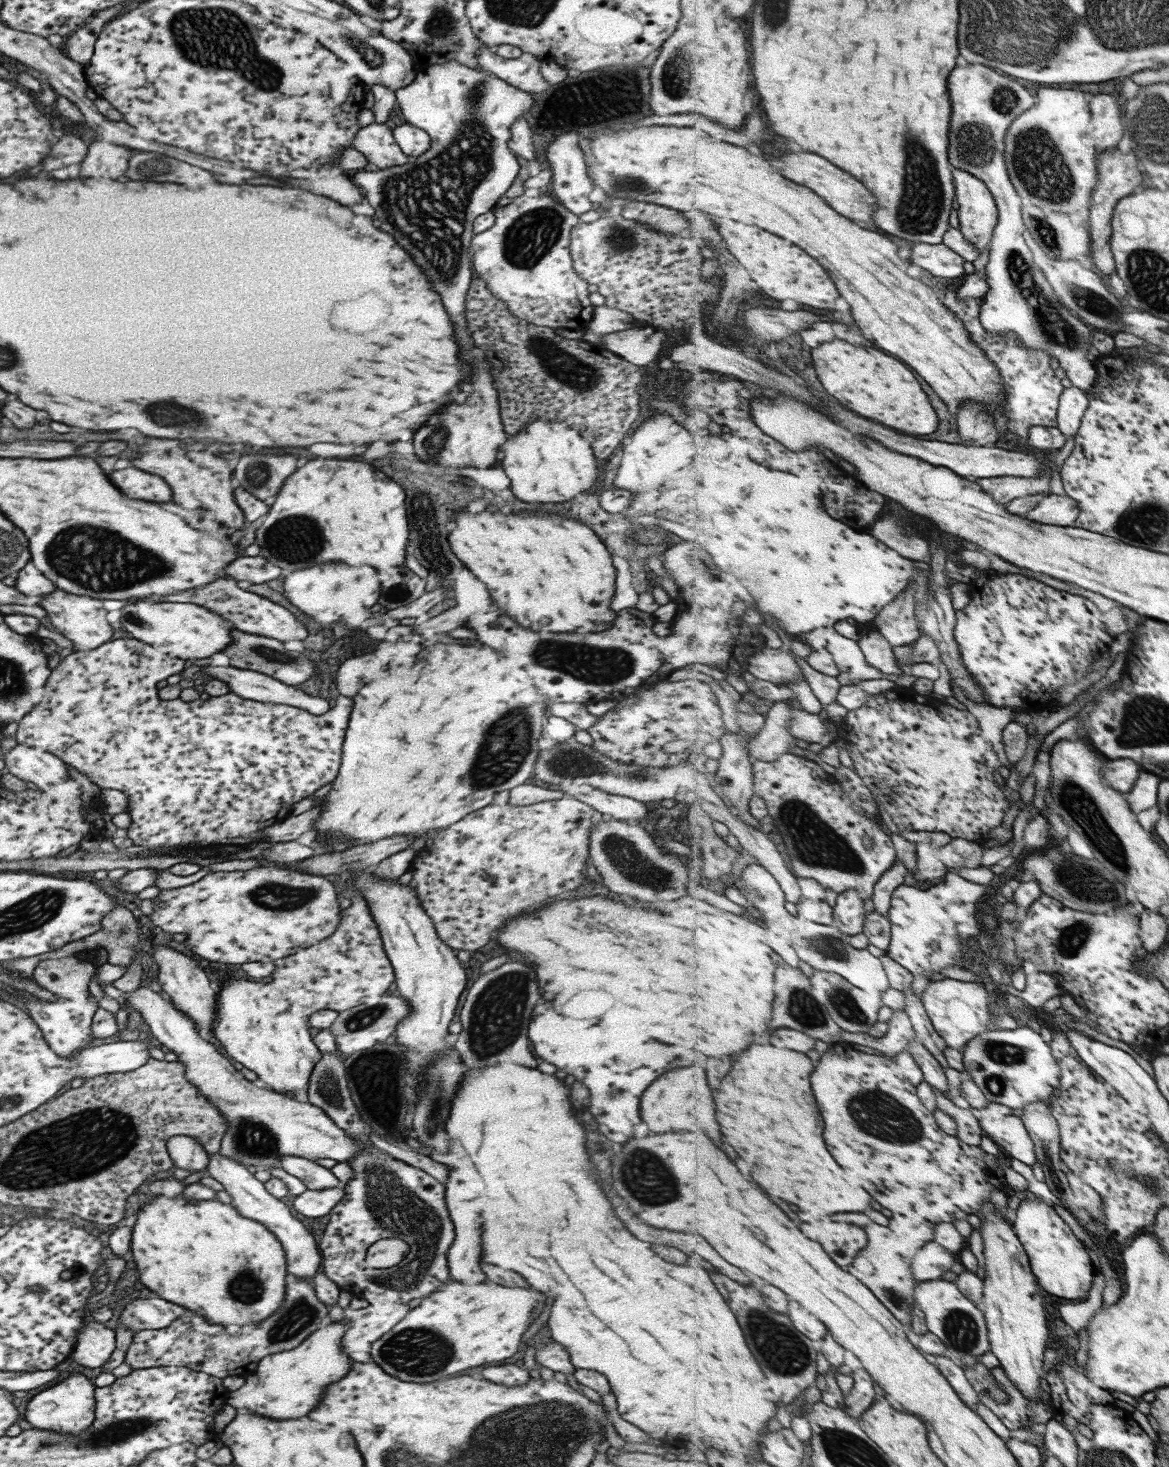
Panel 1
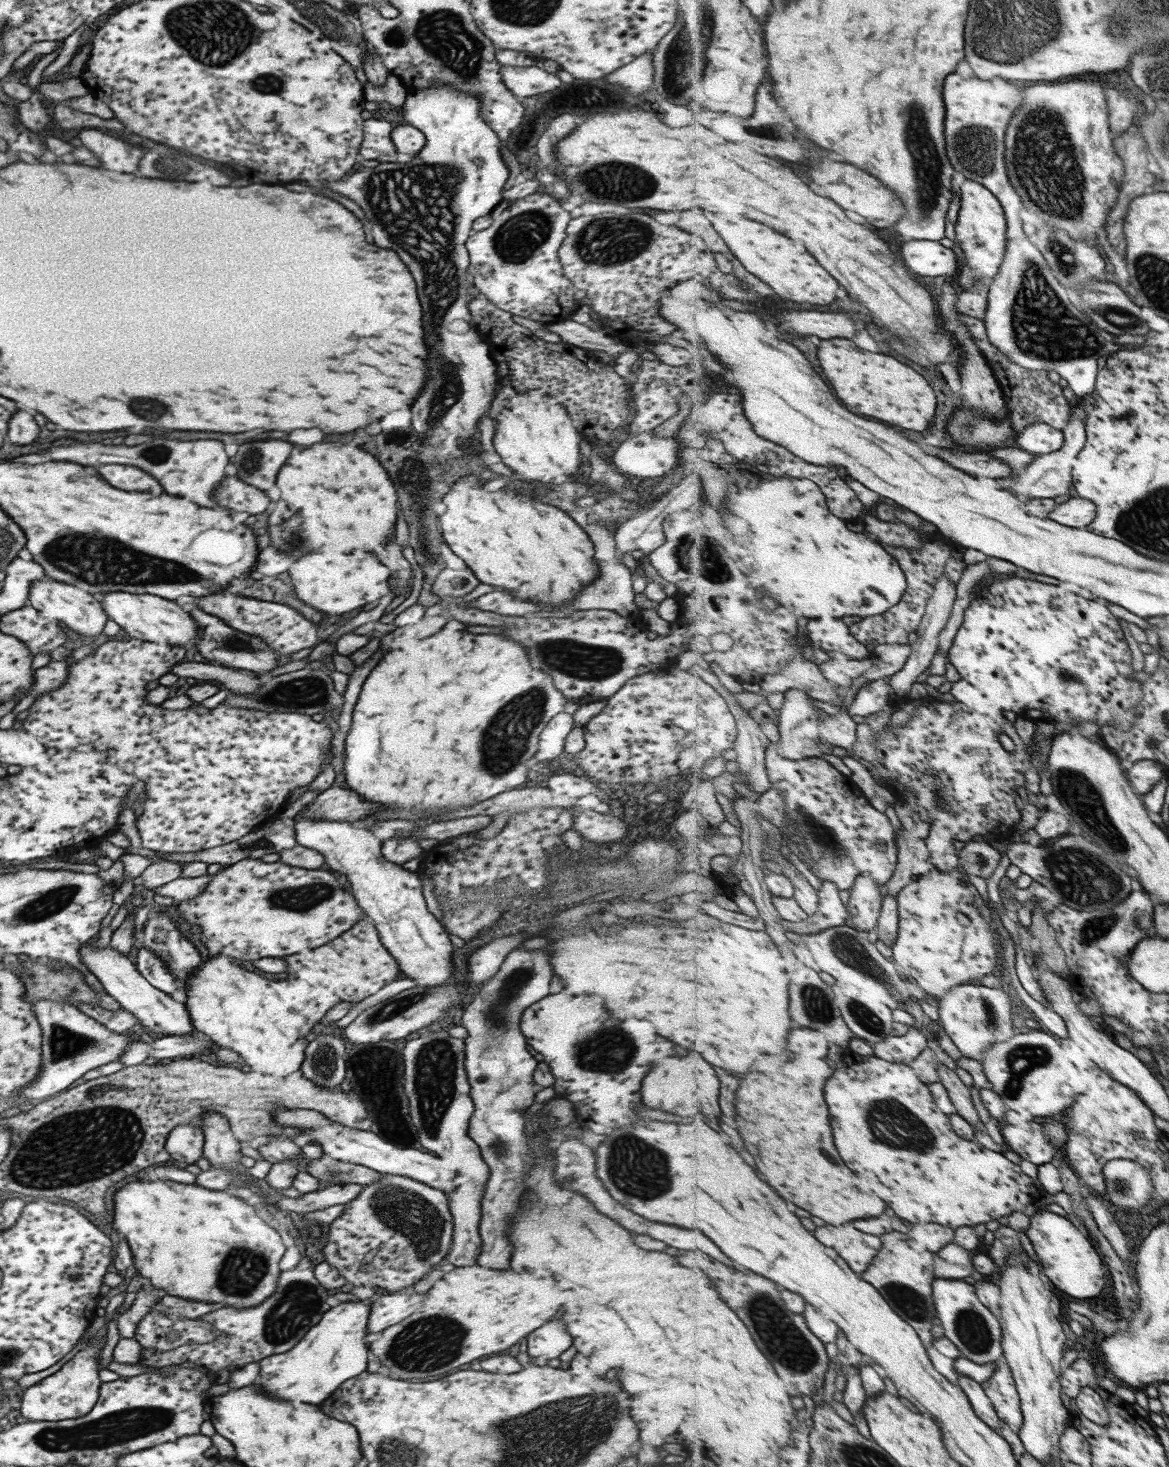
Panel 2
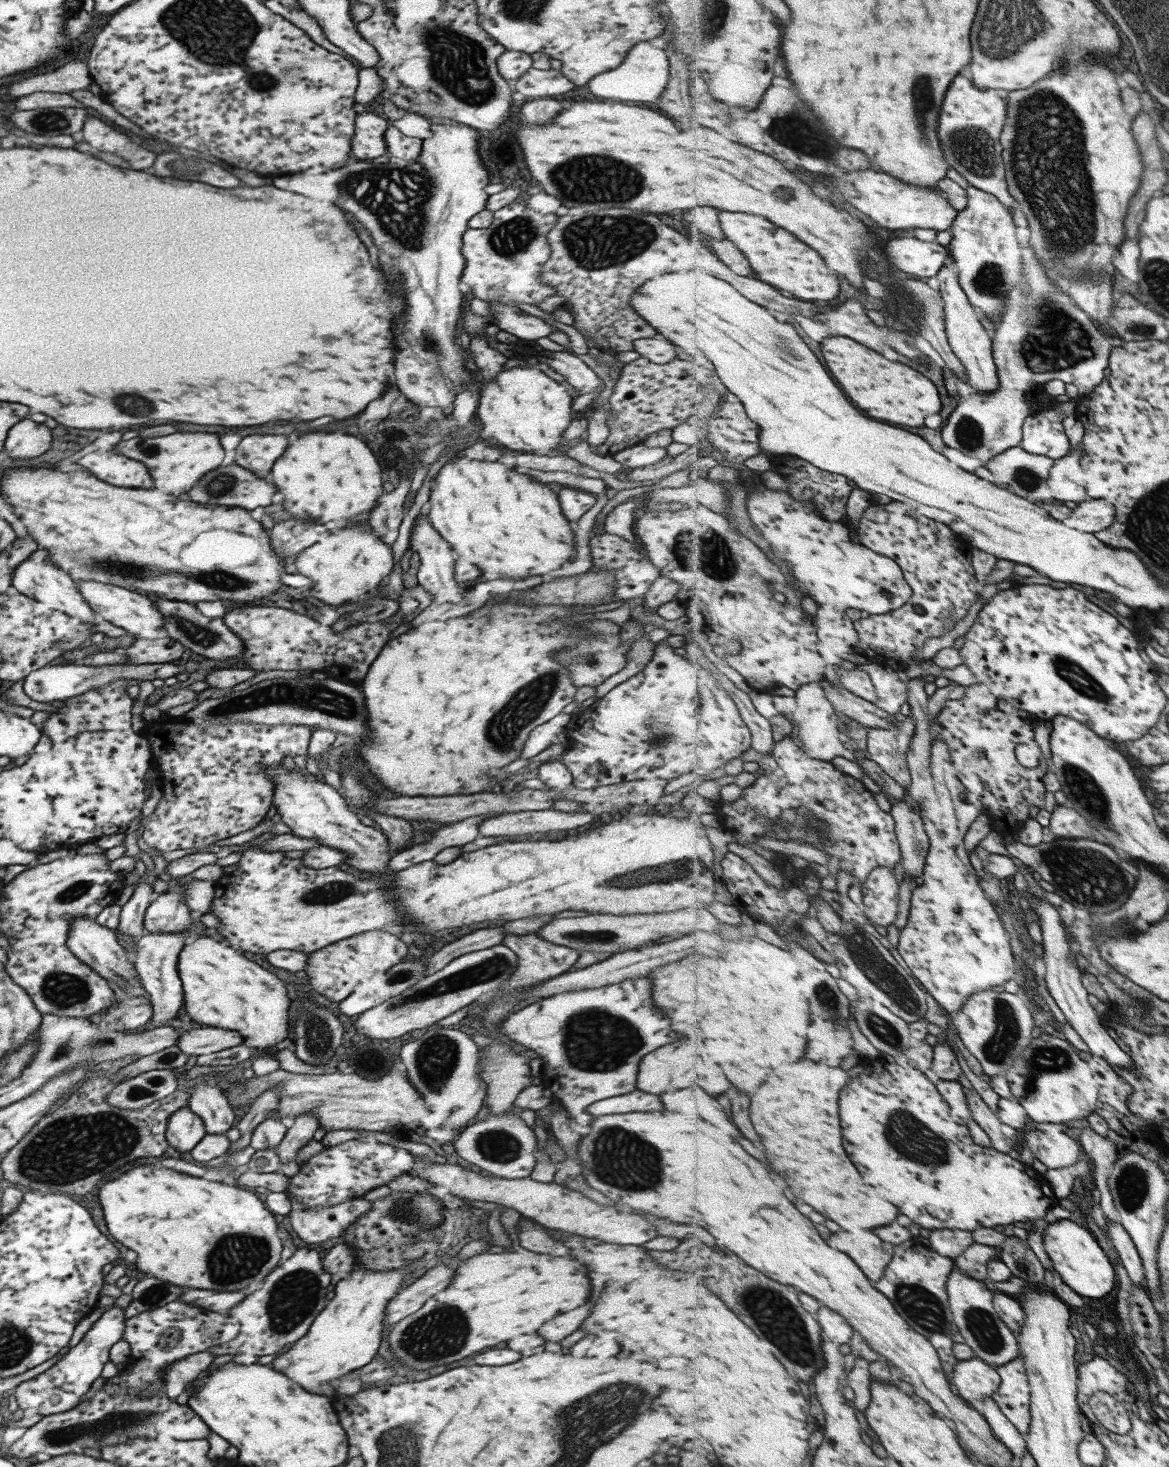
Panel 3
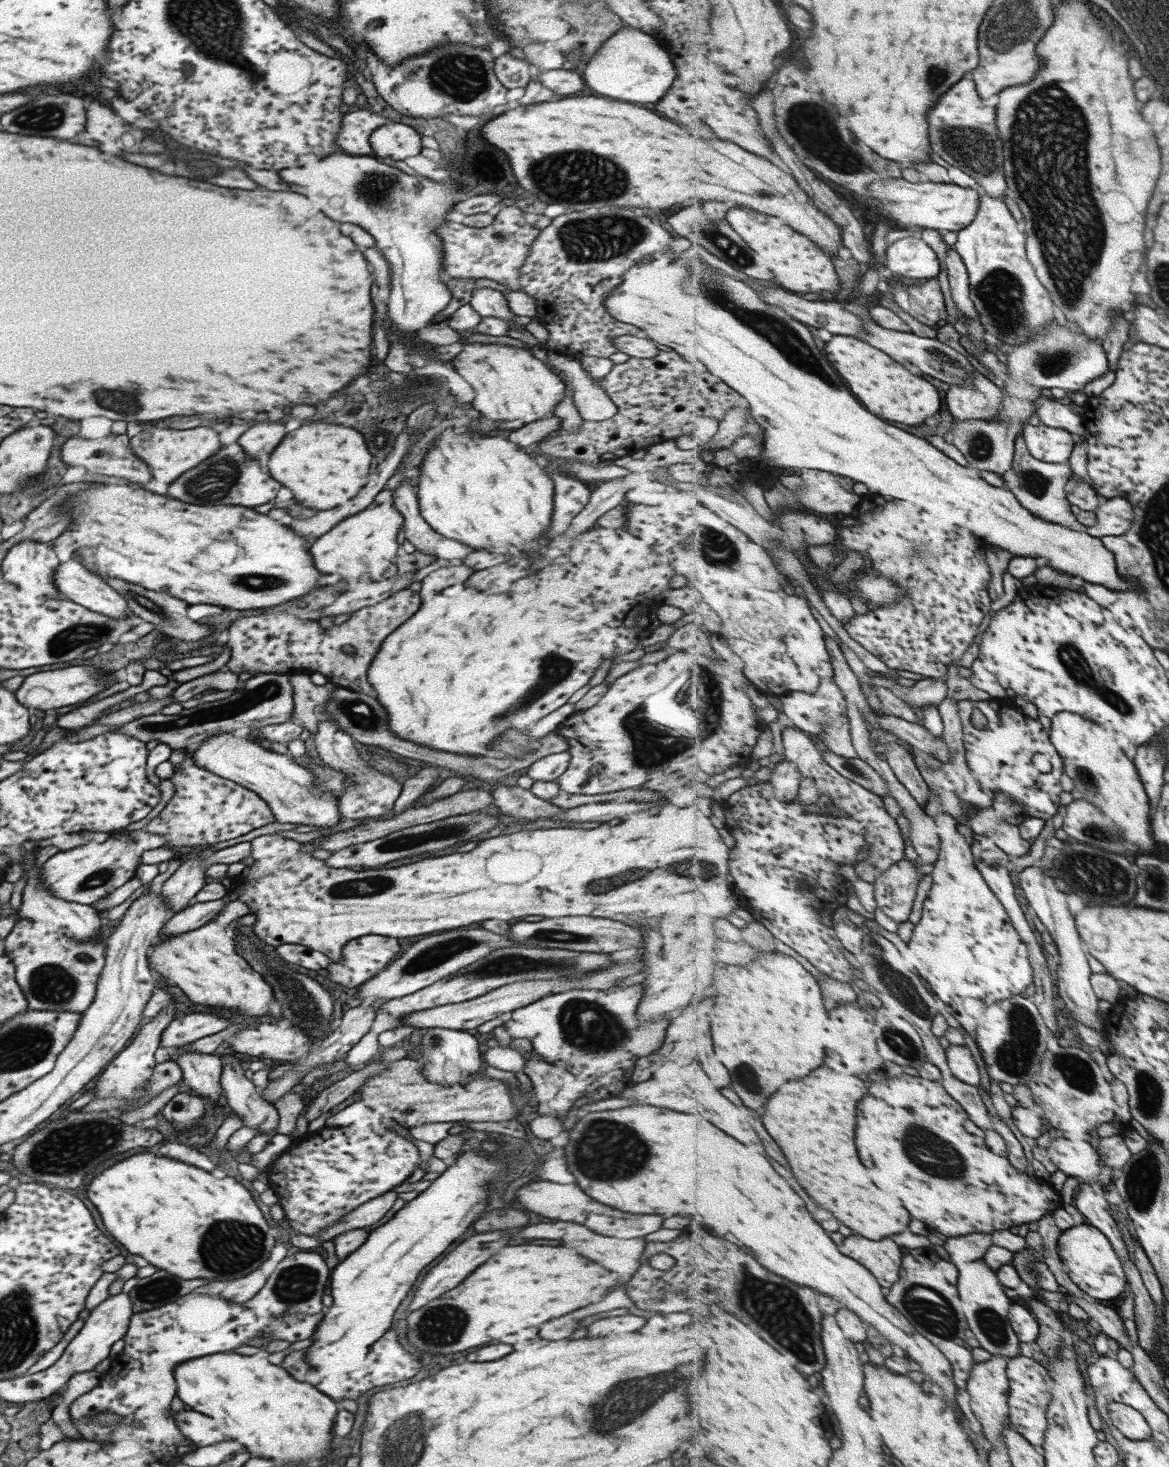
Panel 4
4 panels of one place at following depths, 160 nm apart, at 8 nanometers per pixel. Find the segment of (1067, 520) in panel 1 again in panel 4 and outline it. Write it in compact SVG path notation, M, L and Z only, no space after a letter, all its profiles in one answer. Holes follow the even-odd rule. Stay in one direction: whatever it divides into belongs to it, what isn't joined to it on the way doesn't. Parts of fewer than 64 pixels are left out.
M1115 497L1101 502L1096 512L1095 526L1085 527L1091 536L1121 536L1131 531L1134 506L1127 499Z

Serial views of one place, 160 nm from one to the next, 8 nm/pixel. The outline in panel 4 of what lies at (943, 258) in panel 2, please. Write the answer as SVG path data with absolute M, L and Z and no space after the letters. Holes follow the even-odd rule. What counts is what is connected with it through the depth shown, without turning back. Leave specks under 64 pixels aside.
M920 234L892 243L887 250L887 264L900 280L929 280L941 274L941 262L935 250Z

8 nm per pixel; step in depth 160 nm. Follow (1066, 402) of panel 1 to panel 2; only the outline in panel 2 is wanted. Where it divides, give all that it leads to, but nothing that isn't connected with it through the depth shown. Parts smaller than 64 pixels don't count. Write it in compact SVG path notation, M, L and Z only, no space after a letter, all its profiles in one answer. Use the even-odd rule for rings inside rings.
M1075 394L1075 398L1071 400L1072 418L1068 425L1062 430L1065 435L1064 447L1055 453L1041 455L1033 461L1023 475L1011 479L1009 488L1013 488L1011 492L1015 492L1015 496L1019 496L1019 500L1025 500L1027 496L1030 499L1035 498L1057 498L1064 494L1070 495L1073 485L1073 468L1079 459L1080 451L1085 448L1088 434L1086 433L1085 419L1087 413L1084 411L1084 403L1082 398Z

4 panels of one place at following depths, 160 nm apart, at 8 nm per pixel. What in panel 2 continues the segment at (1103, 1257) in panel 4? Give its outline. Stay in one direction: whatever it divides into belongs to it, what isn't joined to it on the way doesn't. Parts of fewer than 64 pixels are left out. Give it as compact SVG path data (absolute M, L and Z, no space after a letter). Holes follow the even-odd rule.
M1032 1210L1029 1228L1025 1233L1037 1250L1037 1258L1044 1266L1057 1288L1075 1298L1093 1298L1103 1292L1105 1286L1105 1264L1100 1252L1095 1250L1091 1240L1067 1218L1049 1210Z

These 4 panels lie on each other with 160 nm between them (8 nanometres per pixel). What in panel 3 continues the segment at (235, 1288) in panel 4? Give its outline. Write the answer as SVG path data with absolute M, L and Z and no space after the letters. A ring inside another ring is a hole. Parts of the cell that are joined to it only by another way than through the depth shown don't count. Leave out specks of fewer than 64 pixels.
M189 1289L184 1291L179 1300L197 1305L205 1310L221 1312L233 1308L238 1302L246 1297L241 1290L235 1292L211 1292L205 1289Z

